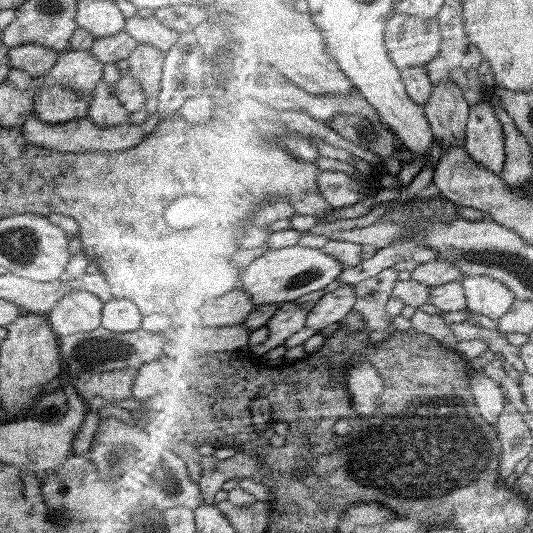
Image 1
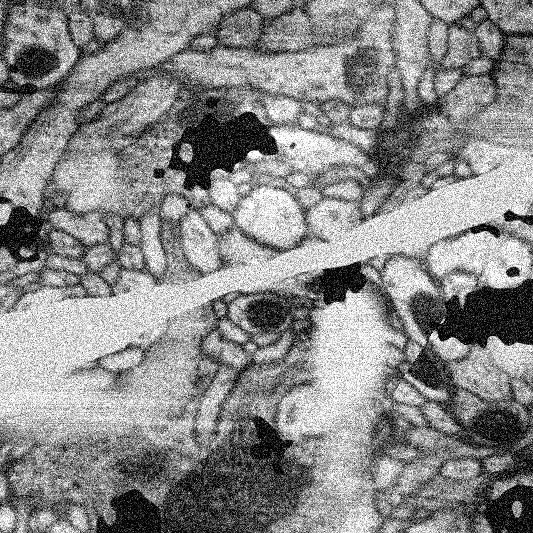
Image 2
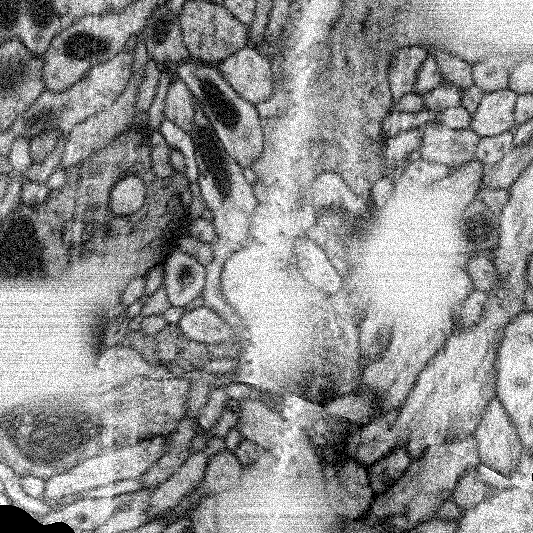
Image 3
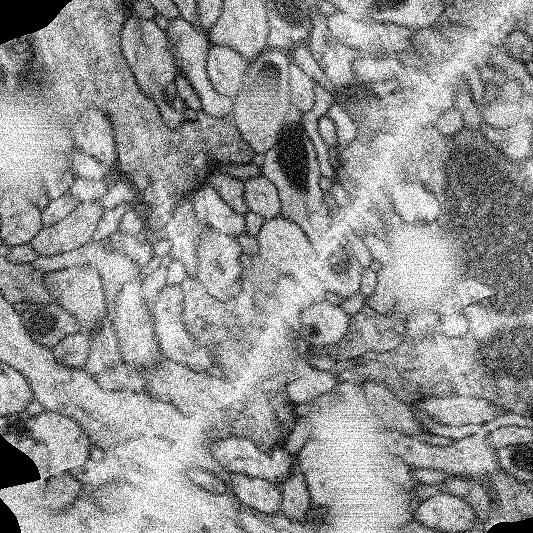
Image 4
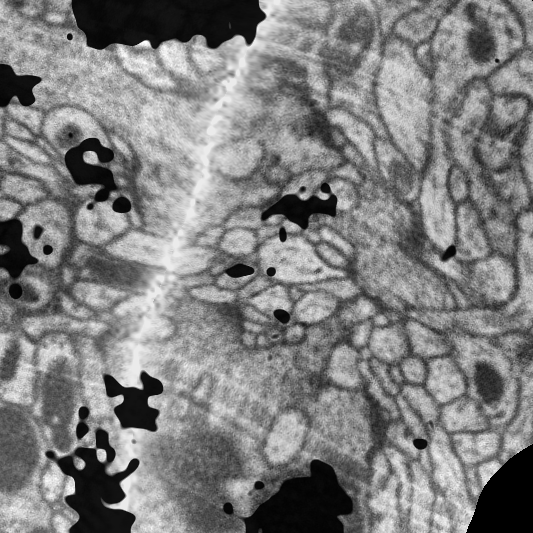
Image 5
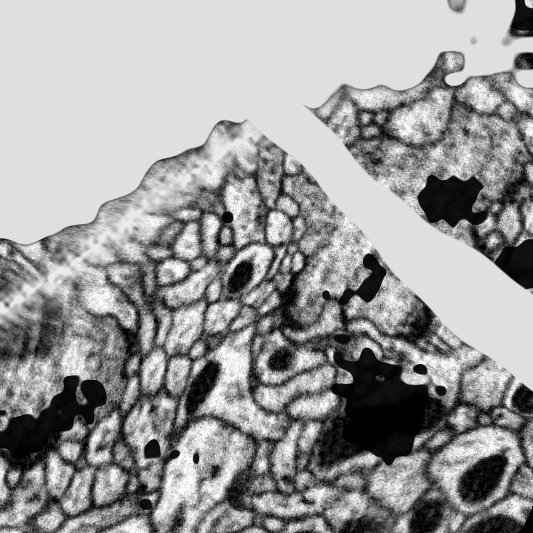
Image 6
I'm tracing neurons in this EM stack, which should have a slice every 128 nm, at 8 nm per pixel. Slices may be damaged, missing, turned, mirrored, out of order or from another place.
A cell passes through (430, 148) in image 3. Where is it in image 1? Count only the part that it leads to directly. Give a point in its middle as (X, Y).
(147, 64)

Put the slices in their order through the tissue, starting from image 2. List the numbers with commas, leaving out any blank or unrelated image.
2, 4, 3, 5, 1, 6

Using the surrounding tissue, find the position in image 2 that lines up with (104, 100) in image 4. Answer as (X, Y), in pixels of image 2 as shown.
(489, 112)

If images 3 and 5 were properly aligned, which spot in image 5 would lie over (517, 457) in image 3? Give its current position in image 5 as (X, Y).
(531, 57)

